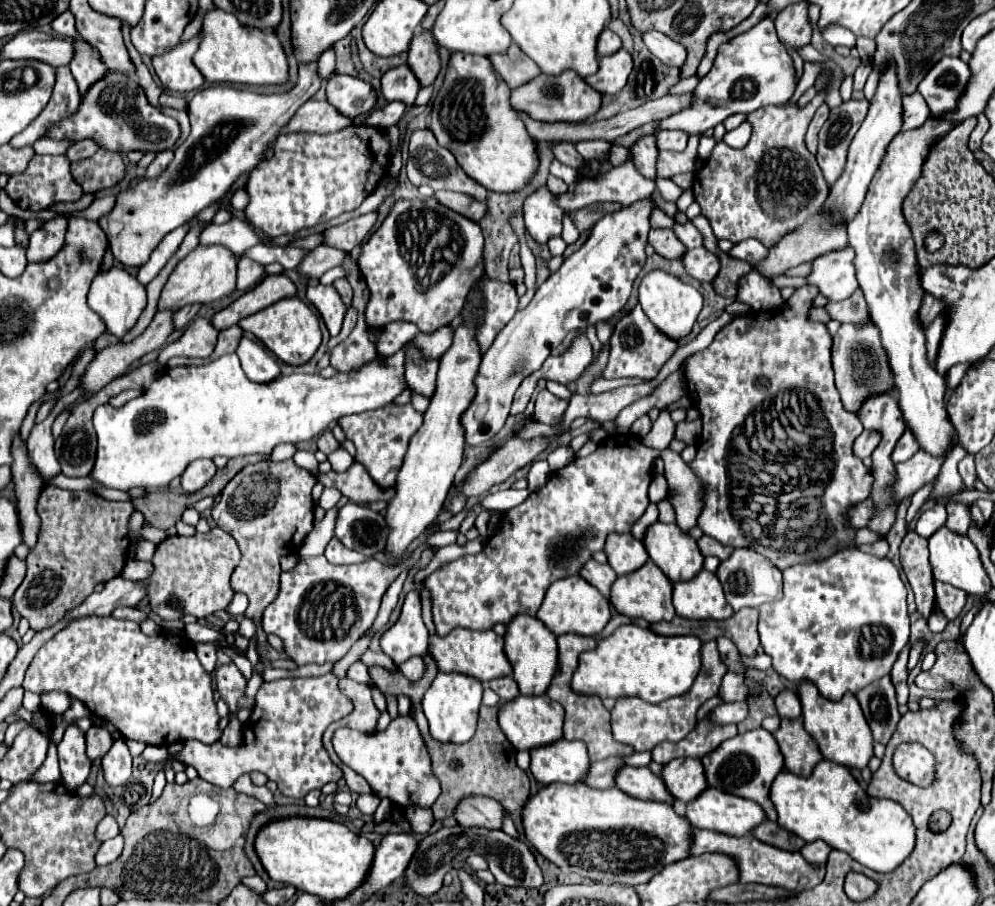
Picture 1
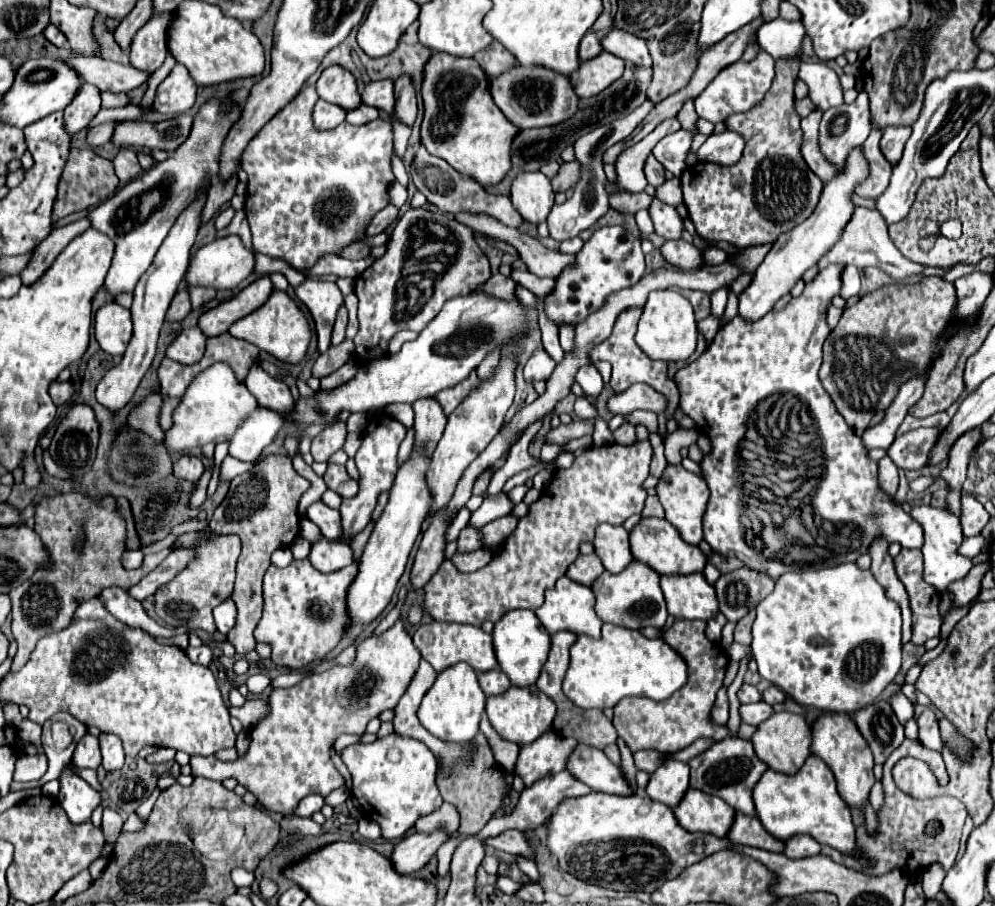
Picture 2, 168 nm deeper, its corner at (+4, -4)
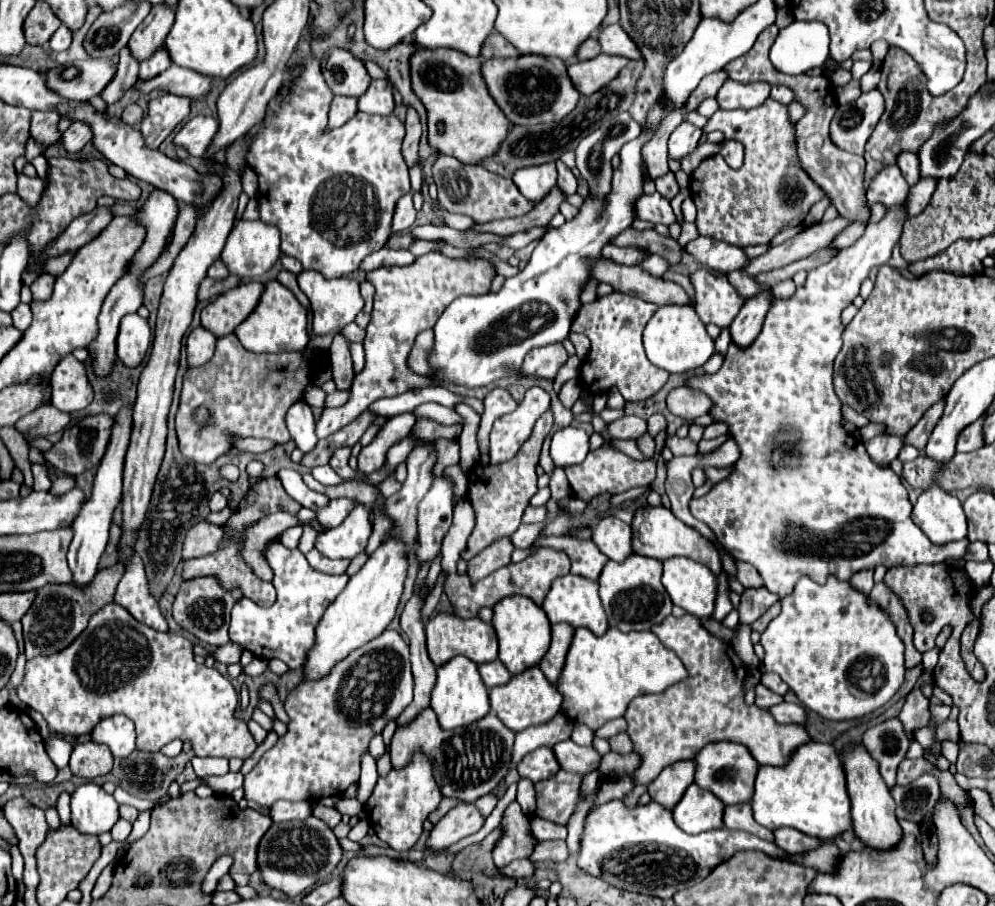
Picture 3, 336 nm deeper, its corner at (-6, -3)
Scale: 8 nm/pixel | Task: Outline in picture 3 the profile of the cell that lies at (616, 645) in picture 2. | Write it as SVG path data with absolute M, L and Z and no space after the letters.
M577 628L557 690L565 696L563 698L563 710L569 716L569 720L585 724L591 730L599 730L605 722L623 716L629 702L635 696L639 696L639 694L661 694L669 686L685 680L685 676L687 676L687 670L685 670L683 662L677 658L677 654L673 650L663 646L661 640L653 632L637 632L637 630L621 632L615 628L609 628L605 636L597 638L591 630Z

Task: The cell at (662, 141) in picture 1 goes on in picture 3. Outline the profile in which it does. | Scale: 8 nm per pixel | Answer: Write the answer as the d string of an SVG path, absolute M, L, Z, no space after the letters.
M681 122L669 138L669 158L671 160L681 160L687 154L691 154L699 146L701 136L703 136L701 128L693 126L689 122Z

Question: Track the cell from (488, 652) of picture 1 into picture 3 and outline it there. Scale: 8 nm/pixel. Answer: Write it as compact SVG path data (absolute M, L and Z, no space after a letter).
M437 614L427 622L425 632L427 632L427 652L435 666L443 666L457 654L471 658L475 664L485 664L485 662L497 660L499 644L497 644L495 628L491 624L485 624L481 618L463 620L455 614Z

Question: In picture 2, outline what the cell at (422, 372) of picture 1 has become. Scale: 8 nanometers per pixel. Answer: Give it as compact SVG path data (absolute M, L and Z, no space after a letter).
M433 397L415 401L413 409L415 409L415 425L413 425L415 427L415 443L413 443L413 449L421 451L425 457L429 457L435 451L437 441L443 435L447 417L443 415L441 405Z

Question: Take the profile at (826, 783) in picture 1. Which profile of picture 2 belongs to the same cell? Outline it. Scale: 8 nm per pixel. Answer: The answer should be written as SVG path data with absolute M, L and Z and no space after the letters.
M809 755L795 775L783 775L767 769L753 789L753 803L757 819L773 837L785 841L795 833L805 833L821 845L829 845L841 853L857 853L851 811L835 789L831 769L817 755Z

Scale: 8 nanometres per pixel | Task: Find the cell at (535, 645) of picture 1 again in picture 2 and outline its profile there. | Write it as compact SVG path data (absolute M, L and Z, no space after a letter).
M515 609L515 611L505 613L495 623L491 637L493 637L493 649L495 649L495 657L499 661L499 667L509 677L509 681L517 687L533 685L539 677L543 663L547 661L547 651L549 651L547 629L539 623L539 619L533 615L533 611Z

